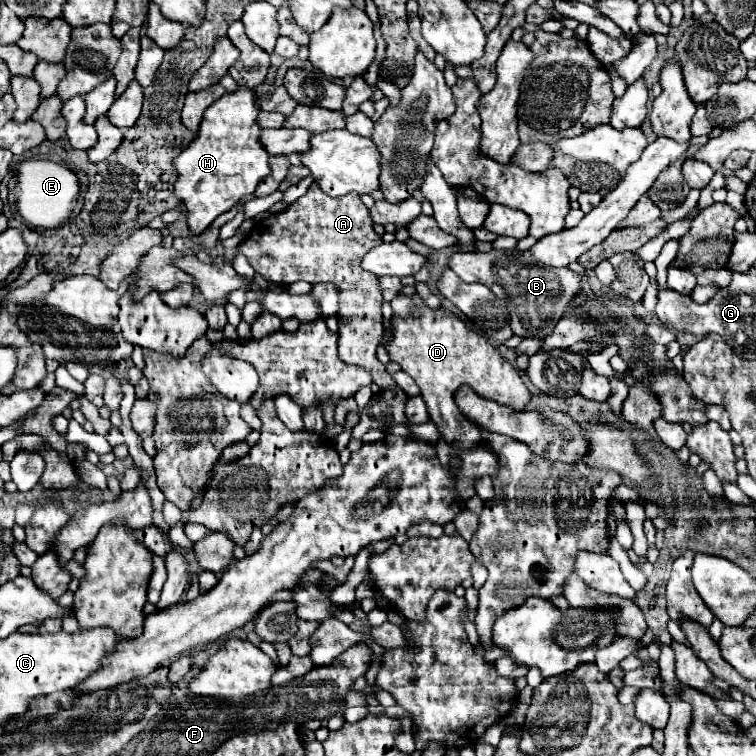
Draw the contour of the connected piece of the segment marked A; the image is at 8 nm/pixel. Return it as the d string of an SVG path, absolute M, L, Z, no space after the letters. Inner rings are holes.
M313 182L305 196L295 200L282 212L261 218L253 226L249 236L243 240L239 250L247 256L249 264L255 268L255 272L259 272L267 282L275 282L281 286L287 286L297 280L305 280L311 284L315 284L315 282L337 284L337 288L339 288L339 312L337 312L337 318L339 318L339 358L347 364L355 364L355 366L365 368L373 376L373 382L379 388L393 388L395 380L391 378L391 374L385 370L385 366L375 356L375 350L383 338L383 314L381 314L383 294L381 294L379 278L361 268L361 258L371 248L379 246L381 242L383 240L373 230L373 220L369 218L369 210L361 202L359 194L345 194L341 198L331 198L323 190L319 190L319 186Z

